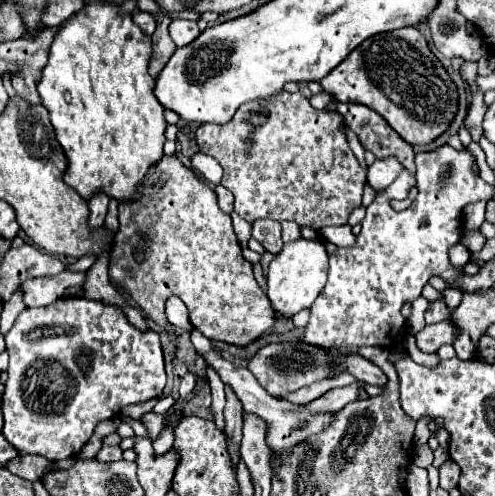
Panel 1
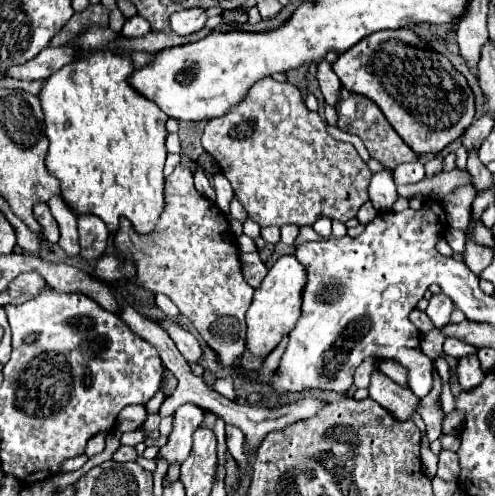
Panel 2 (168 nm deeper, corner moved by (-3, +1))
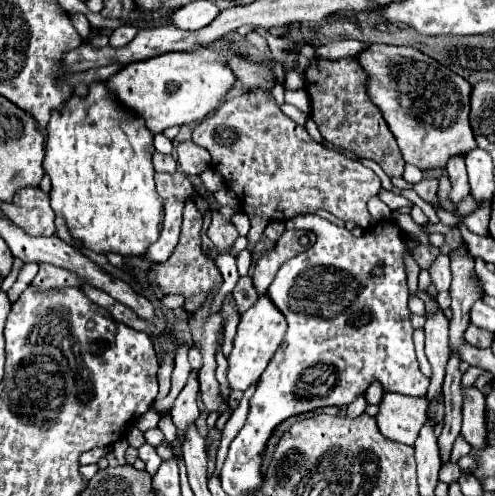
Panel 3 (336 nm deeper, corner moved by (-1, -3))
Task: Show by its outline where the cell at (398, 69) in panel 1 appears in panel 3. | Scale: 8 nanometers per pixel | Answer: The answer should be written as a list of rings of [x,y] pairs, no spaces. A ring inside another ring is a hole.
[[[370,44],[356,60],[368,76],[368,96],[380,108],[406,164],[418,166],[420,170],[440,168],[450,156],[476,148],[474,132],[470,130],[472,86],[462,76],[412,46]]]

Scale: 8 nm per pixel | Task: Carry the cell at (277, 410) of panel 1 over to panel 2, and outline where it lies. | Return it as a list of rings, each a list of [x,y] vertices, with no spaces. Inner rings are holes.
[[[164,318],[160,322],[160,328],[164,332],[168,332],[168,336],[174,340],[176,348],[182,352],[182,356],[188,360],[188,362],[198,362],[198,358],[202,356],[202,350],[200,350],[200,344],[198,340],[184,328],[180,328],[174,320],[170,318]]]

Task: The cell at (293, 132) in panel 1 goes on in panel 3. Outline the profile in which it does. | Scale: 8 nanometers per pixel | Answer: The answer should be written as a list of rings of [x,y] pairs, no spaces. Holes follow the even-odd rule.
[[[252,90],[224,102],[194,128],[192,138],[210,152],[212,168],[220,172],[224,184],[234,190],[242,212],[252,222],[248,246],[236,256],[240,276],[248,275],[254,246],[272,220],[282,222],[298,214],[328,210],[332,216],[344,222],[354,220],[362,228],[374,224],[366,202],[382,190],[380,178],[342,150],[312,140],[304,126],[280,110],[270,92]]]

